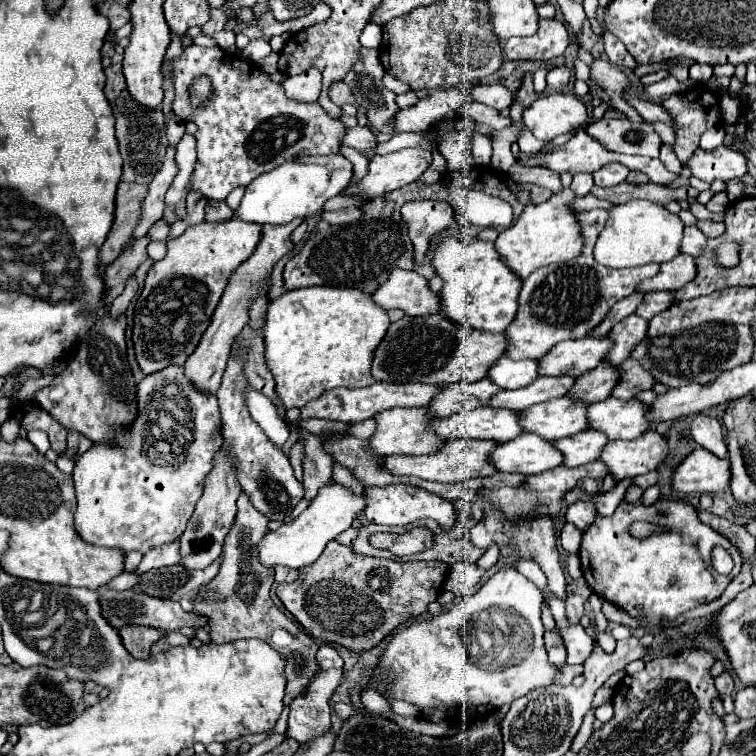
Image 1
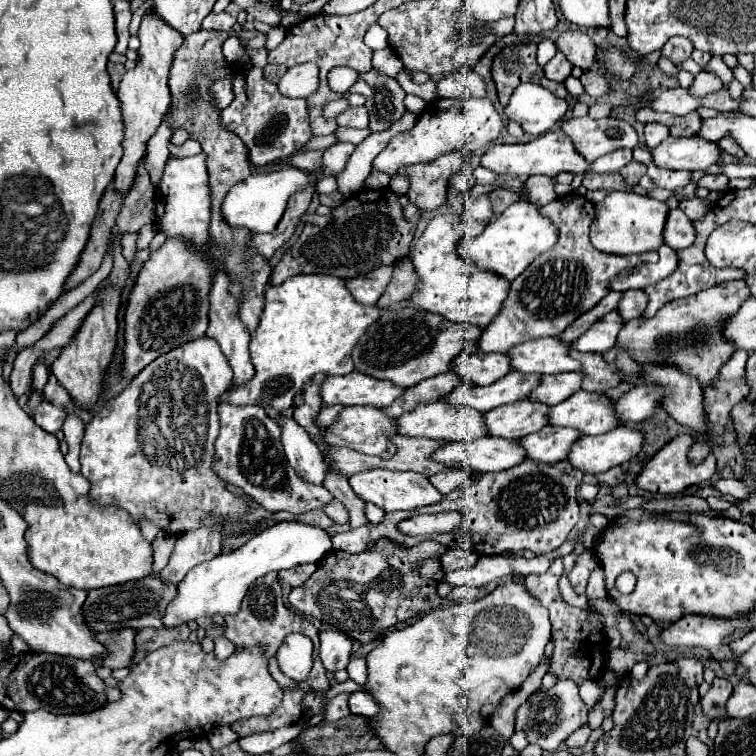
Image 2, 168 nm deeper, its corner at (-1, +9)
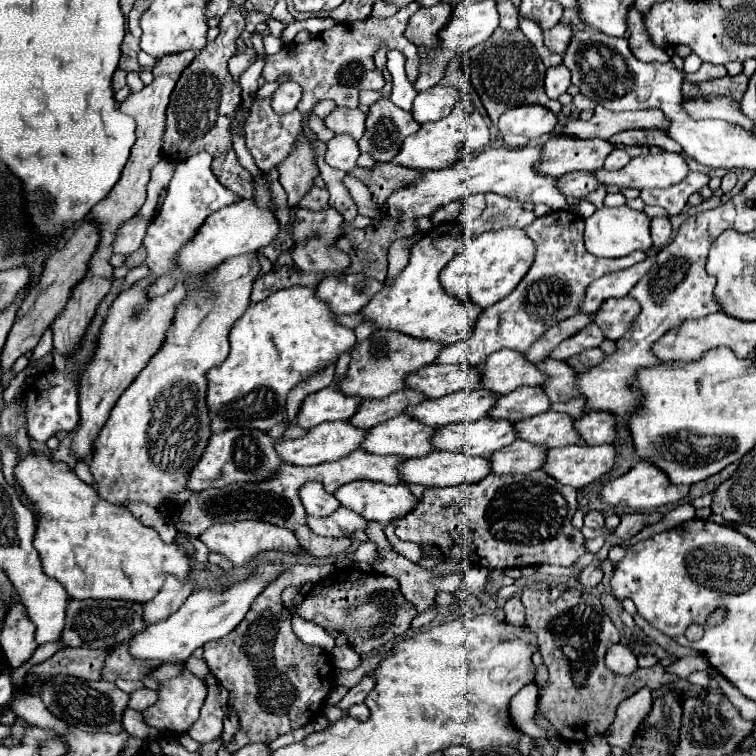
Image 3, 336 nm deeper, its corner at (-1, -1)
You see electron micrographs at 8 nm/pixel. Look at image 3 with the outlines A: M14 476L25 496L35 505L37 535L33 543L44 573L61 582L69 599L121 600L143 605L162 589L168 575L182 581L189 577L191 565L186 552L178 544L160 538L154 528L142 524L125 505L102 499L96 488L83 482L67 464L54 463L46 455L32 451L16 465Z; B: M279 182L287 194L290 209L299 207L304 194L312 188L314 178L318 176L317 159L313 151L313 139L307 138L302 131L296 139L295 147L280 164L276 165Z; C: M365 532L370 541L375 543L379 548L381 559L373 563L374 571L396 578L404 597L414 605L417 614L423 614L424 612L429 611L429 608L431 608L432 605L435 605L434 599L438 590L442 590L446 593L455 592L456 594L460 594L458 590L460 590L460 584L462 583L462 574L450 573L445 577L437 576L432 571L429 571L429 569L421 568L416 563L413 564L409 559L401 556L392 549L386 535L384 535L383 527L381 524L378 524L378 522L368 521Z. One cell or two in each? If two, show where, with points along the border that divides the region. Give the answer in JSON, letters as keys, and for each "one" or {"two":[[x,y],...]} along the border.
{"A":"one","B":"one","C":"one"}

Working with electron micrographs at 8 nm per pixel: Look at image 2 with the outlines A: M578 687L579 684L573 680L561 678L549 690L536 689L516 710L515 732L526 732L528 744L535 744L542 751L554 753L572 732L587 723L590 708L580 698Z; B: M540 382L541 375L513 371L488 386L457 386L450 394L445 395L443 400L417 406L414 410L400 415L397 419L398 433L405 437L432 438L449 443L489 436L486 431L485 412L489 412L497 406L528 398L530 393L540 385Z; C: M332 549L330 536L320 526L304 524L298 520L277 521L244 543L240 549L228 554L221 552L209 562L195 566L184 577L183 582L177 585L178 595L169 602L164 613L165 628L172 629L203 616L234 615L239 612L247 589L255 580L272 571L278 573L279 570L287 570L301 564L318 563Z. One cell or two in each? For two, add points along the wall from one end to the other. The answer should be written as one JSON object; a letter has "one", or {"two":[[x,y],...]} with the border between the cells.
{"A":"one","B":{"two":[[442,400],[453,404],[466,404],[484,412]]},"C":"one"}

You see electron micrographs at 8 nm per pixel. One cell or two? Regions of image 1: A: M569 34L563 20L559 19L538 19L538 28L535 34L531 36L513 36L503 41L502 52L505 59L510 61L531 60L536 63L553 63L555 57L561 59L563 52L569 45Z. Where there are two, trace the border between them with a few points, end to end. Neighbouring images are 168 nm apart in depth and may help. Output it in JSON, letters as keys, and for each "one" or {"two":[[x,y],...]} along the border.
{"A":"one"}

